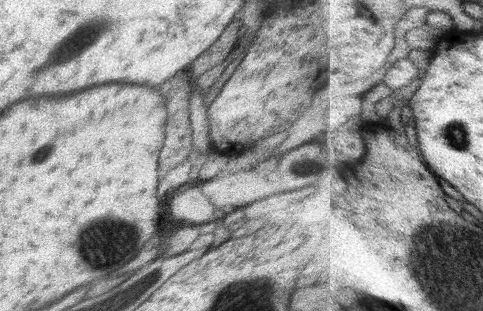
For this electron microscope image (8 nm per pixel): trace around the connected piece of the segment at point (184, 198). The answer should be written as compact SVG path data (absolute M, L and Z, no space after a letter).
M196 184L174 195L169 200L168 206L173 220L181 221L183 224L201 225L221 222L221 219L213 217L216 208L204 194L201 194Z

